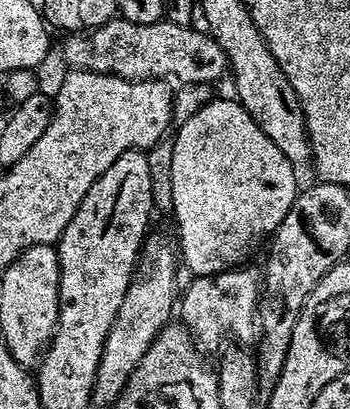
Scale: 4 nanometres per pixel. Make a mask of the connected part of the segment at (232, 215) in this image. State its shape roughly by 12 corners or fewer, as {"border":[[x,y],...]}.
{"border":[[236,101],[170,153],[181,264],[245,266],[300,192]]}

